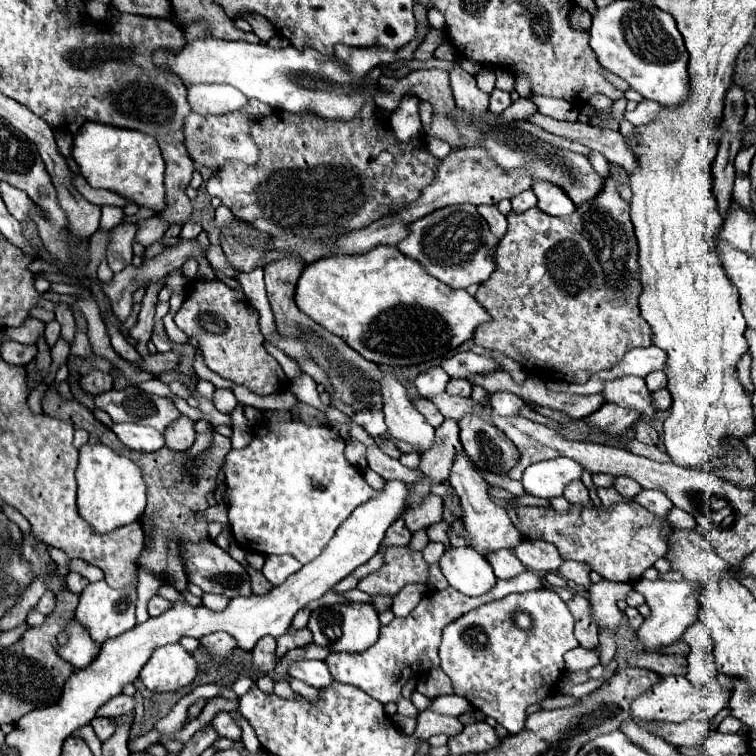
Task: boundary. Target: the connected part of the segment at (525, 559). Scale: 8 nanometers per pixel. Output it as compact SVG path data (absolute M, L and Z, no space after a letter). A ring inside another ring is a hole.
M524 539L516 547L516 557L524 563L526 569L542 571L542 573L558 571L558 567L562 565L562 557L560 557L558 549L552 547L550 543L544 543L544 541Z

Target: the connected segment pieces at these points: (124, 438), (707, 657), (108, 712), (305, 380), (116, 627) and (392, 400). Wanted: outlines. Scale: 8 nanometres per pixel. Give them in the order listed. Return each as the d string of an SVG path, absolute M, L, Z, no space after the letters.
M118 423L112 427L118 439L132 451L140 453L154 453L164 447L164 437L152 427L136 425L136 423Z
M696 621L688 631L684 631L682 639L690 645L688 653L688 679L696 687L704 687L710 681L716 681L716 663L712 655L712 635L708 635L708 629Z
M116 695L114 699L110 699L108 703L104 703L98 711L98 717L120 717L120 715L126 715L126 713L132 713L134 711L134 697L128 697L128 695Z
M300 373L298 377L292 379L292 385L290 385L290 391L304 403L312 405L318 410L325 412L327 406L325 406L320 397L318 397L318 391L316 391L316 383L306 375L306 373Z
M96 581L96 583L90 583L80 593L80 603L74 611L74 619L82 627L88 627L88 633L92 635L92 639L102 645L106 639L122 635L124 631L128 631L136 625L134 607L136 607L136 589L134 587L112 589L106 581Z
M384 373L380 385L388 435L416 447L416 451L426 451L432 447L434 427L414 409L404 385L398 383L390 373Z

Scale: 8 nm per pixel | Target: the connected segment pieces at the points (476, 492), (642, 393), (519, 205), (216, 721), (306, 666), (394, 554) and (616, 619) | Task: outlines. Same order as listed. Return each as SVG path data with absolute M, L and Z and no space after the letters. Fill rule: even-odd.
M460 453L456 455L454 463L452 463L452 471L448 477L448 485L456 491L456 495L460 497L460 505L462 505L462 521L466 531L472 537L472 545L480 555L486 555L488 551L498 551L500 547L516 547L522 541L522 535L514 529L508 513L504 507L496 505L490 497L488 497L488 483L480 477L480 473L472 467L472 463L468 463L466 455Z
M625 376L624 379L606 381L602 395L606 397L606 401L628 409L636 409L640 411L642 417L648 419L652 419L658 413L645 380L637 376Z
M530 189L524 191L522 195L516 195L516 197L512 199L512 209L514 209L516 213L528 211L530 207L536 207L536 195L534 195Z
M220 711L212 719L212 727L216 727L216 733L220 737L226 737L226 739L232 739L232 741L238 741L240 735L242 735L242 729L236 725L232 713L226 713L226 711Z
M296 661L290 663L288 675L294 679L300 679L312 687L328 687L332 683L332 675L324 661Z
M388 547L384 551L384 565L380 571L360 579L358 589L370 595L396 595L408 583L426 583L428 581L428 563L422 559L420 551L410 551L408 547Z
M602 579L600 583L590 585L590 613L592 619L598 623L600 631L616 633L622 627L622 611L618 609L616 601L624 599L632 589L630 583L610 583Z

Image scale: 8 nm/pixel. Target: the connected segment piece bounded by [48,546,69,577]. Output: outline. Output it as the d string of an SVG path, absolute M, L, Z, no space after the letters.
M52 546L48 547L48 552L53 559L58 564L58 573L65 577L69 573L68 562L69 558L62 550L54 548Z

